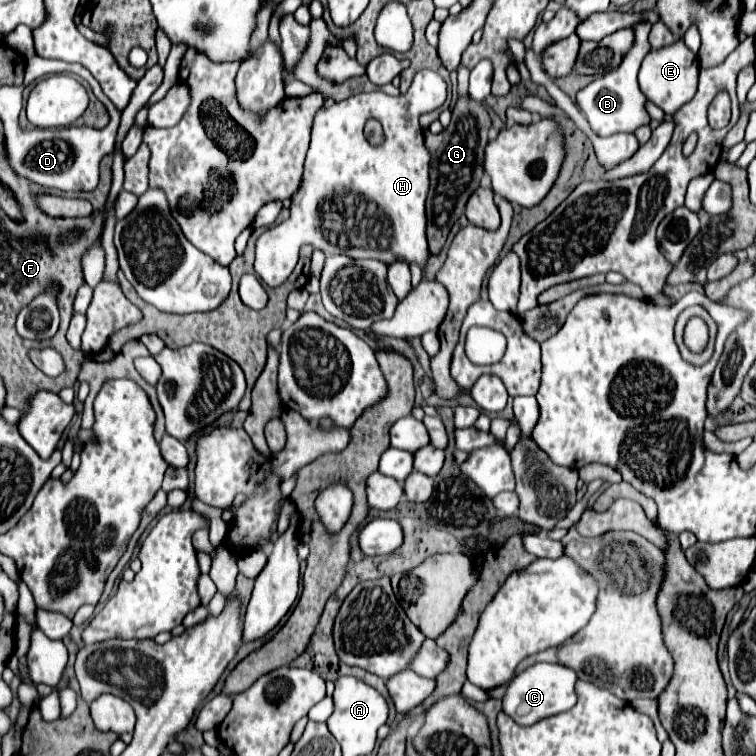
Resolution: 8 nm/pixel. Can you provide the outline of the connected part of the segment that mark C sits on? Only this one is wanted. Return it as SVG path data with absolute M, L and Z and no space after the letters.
M550 662L534 664L510 682L504 696L504 712L522 726L530 726L548 716L566 712L578 702L576 682L578 682L578 674L572 668L566 668L562 664L550 664Z

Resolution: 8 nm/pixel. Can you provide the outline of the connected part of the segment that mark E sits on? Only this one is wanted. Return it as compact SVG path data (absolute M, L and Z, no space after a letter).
M678 40L676 44L668 48L652 50L644 58L640 66L640 74L638 74L638 84L650 102L660 106L666 114L674 114L678 108L682 108L688 100L694 98L696 86L698 86L698 72L700 72L700 64L698 64L696 54L692 54L684 46L684 42Z

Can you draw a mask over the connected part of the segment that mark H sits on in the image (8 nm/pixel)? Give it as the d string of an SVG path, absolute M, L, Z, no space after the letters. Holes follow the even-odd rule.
M420 70L414 76L412 86L418 90L410 96L402 94L392 98L380 90L360 92L358 96L350 96L316 114L310 150L304 162L304 180L292 196L290 218L268 228L256 242L254 270L264 284L280 286L292 274L304 240L324 240L324 236L330 244L314 244L324 252L334 250L332 244L340 244L340 248L344 248L340 254L350 258L374 258L384 264L404 260L426 268L430 258L426 238L430 156L424 146L418 116L436 110L446 100L446 82L432 70ZM368 118L376 118L384 126L386 140L380 146L372 146L364 138L362 130ZM368 188L370 196L364 198L364 190ZM342 194L360 196L360 202L344 196L340 198L344 202L344 212L328 212L326 208L322 232L322 204ZM358 226L364 226L364 230L358 230Z

